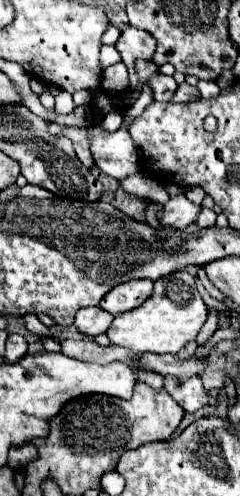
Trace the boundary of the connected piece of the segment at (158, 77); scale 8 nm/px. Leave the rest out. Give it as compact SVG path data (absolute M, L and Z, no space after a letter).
M154 73L154 75L146 81L146 85L152 89L154 101L170 101L172 95L174 95L174 91L176 91L176 87L178 87L172 77L162 75L162 73Z

